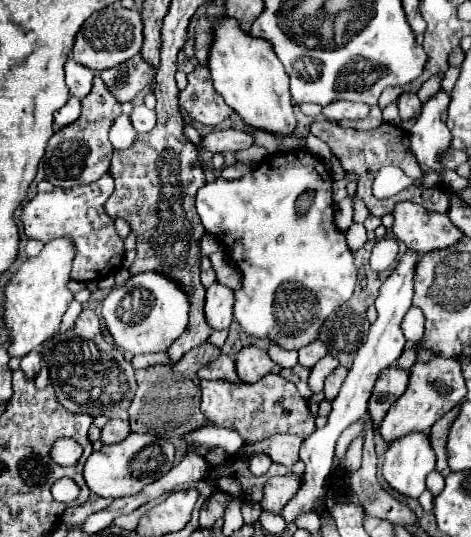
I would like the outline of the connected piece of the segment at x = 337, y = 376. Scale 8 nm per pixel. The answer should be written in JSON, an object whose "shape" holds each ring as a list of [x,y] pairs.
{"shape":[[[339,366],[339,368],[335,368],[335,370],[331,372],[331,376],[325,380],[325,390],[323,390],[323,392],[325,392],[325,398],[327,398],[327,400],[333,400],[333,398],[337,396],[337,392],[339,392],[339,388],[341,388],[347,372],[349,372],[347,368]]]}

